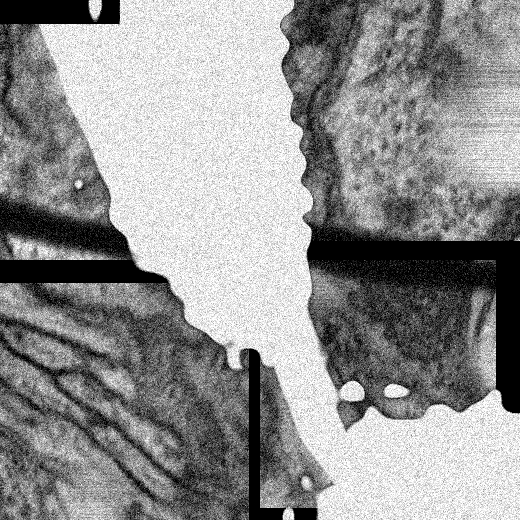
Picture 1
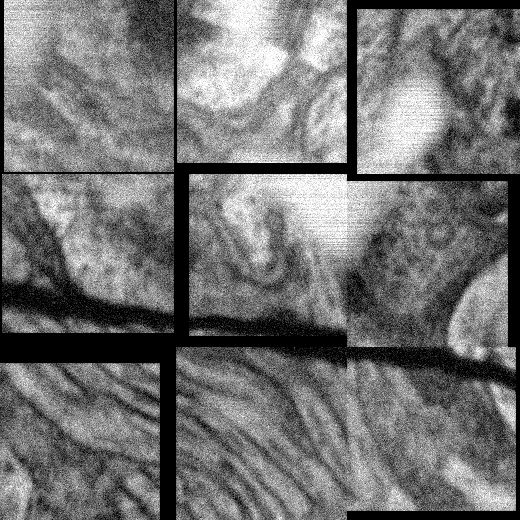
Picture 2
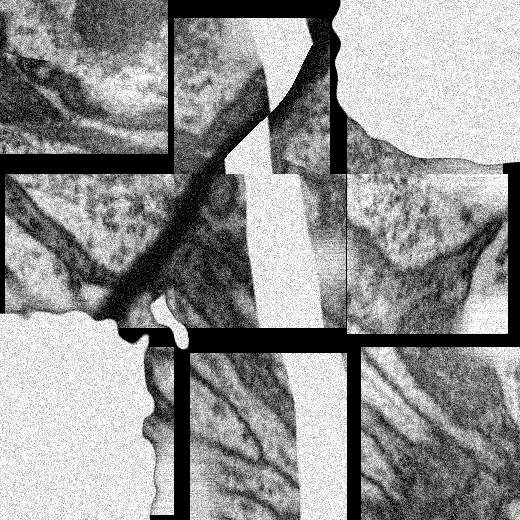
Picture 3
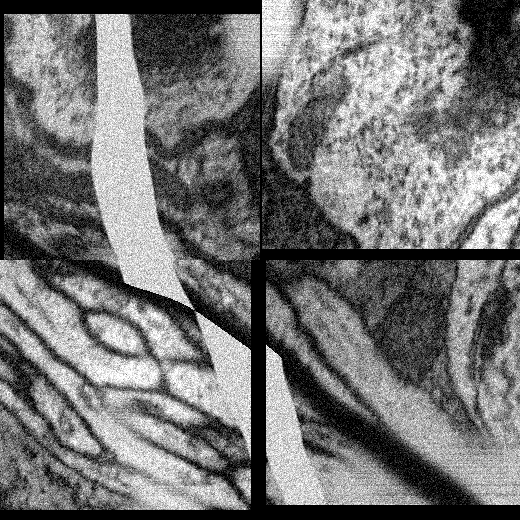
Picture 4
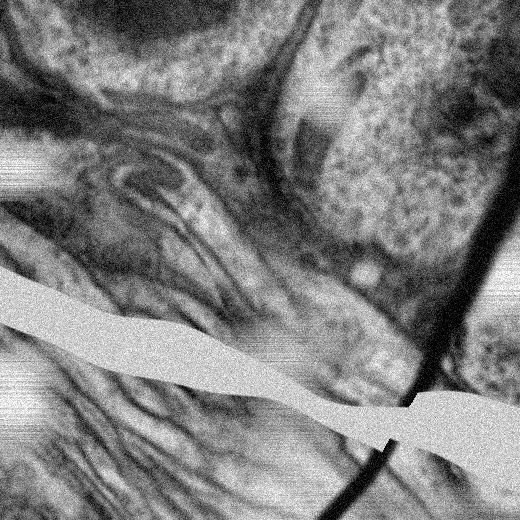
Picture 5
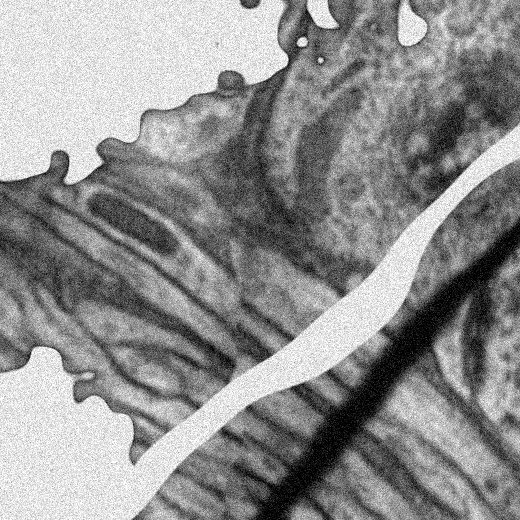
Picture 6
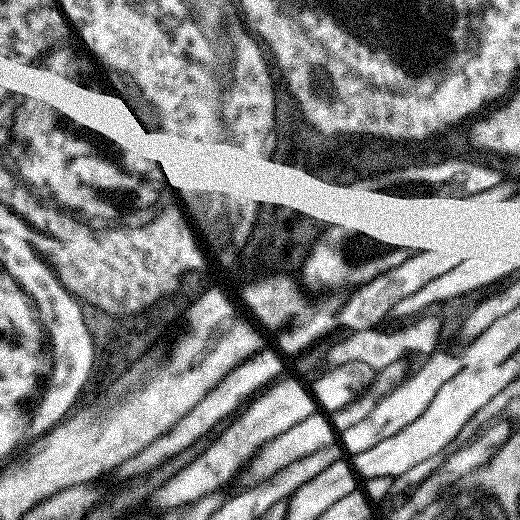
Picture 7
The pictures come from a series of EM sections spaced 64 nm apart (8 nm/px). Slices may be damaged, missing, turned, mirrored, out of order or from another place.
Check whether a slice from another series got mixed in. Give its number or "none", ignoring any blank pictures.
none

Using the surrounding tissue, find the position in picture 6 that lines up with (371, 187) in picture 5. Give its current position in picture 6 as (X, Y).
(365, 208)

